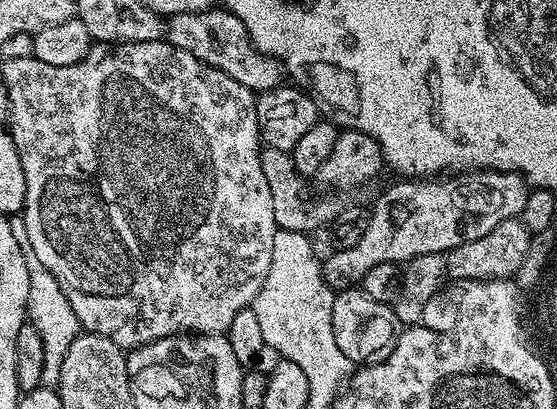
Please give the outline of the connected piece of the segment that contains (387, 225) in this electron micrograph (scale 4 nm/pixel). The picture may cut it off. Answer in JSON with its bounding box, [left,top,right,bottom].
[323,168,530,290]

